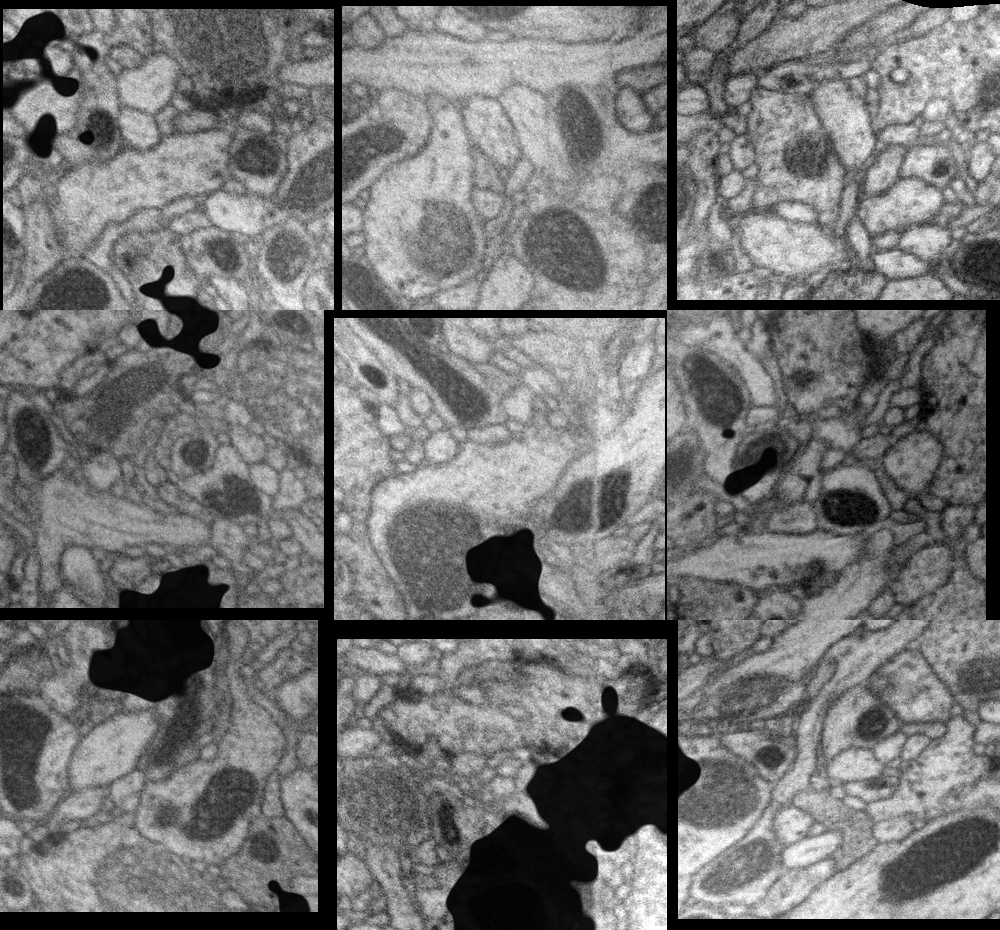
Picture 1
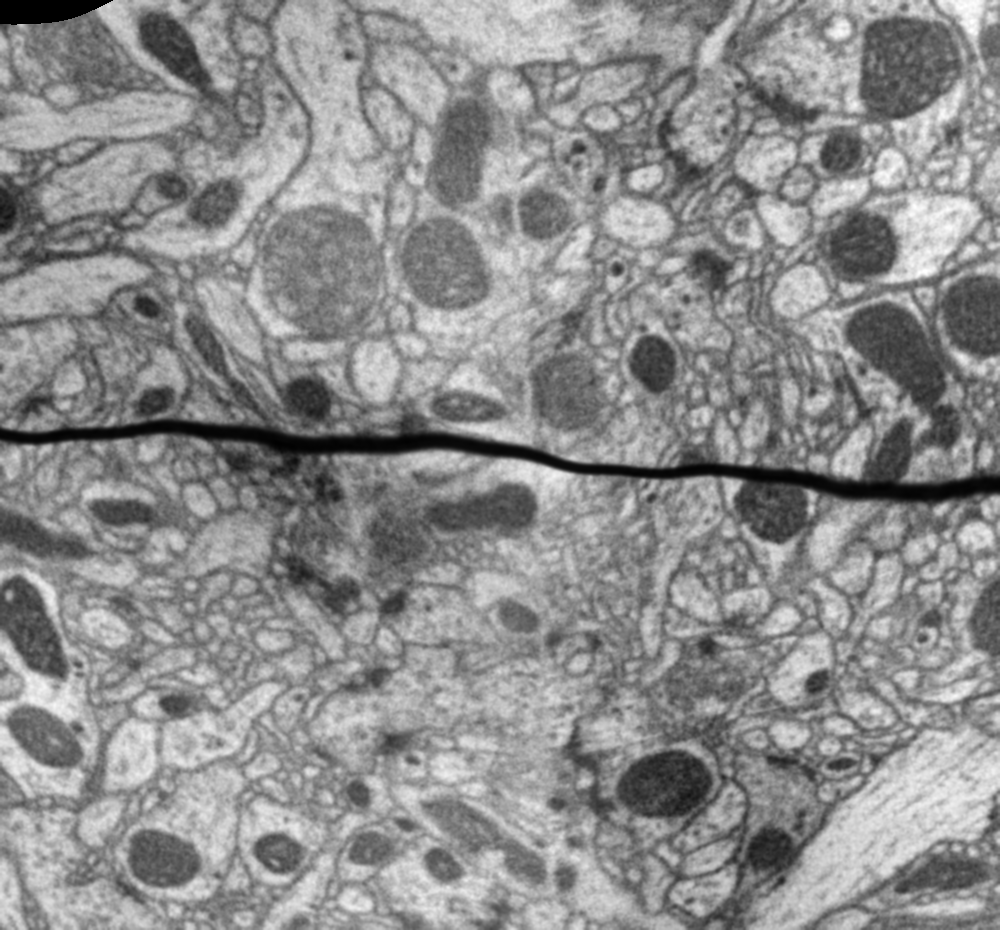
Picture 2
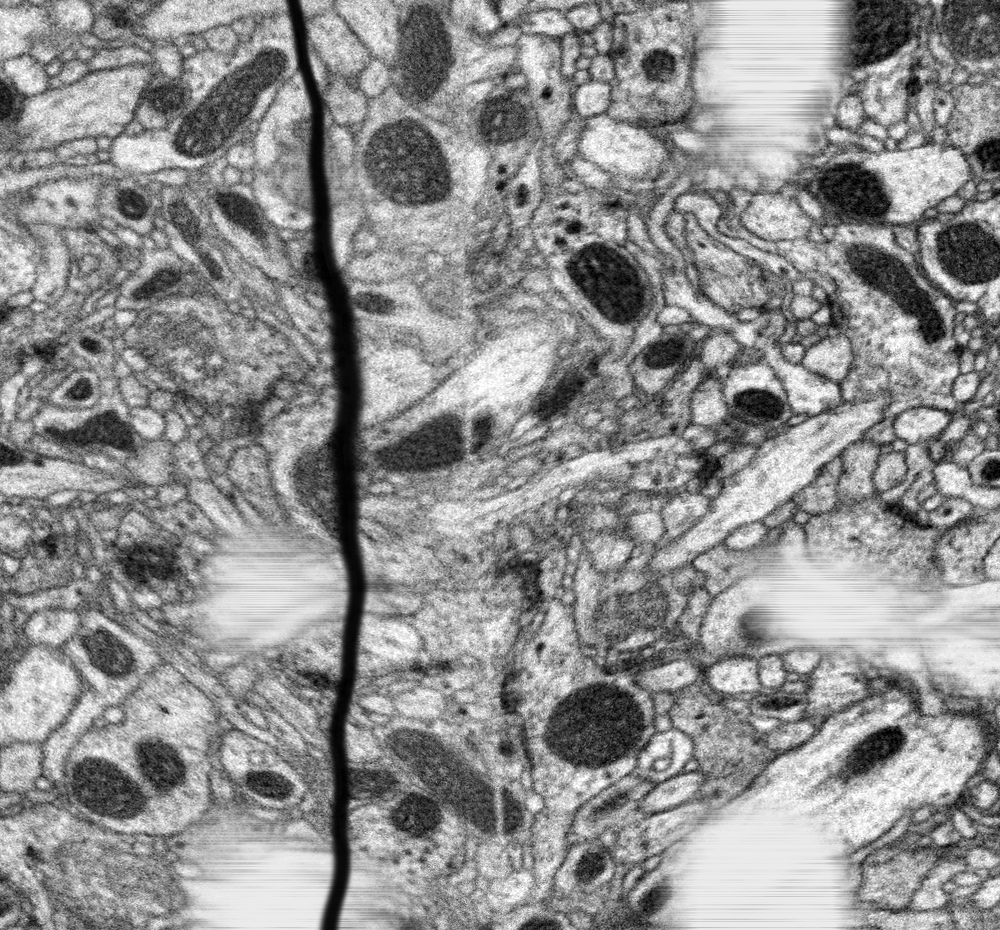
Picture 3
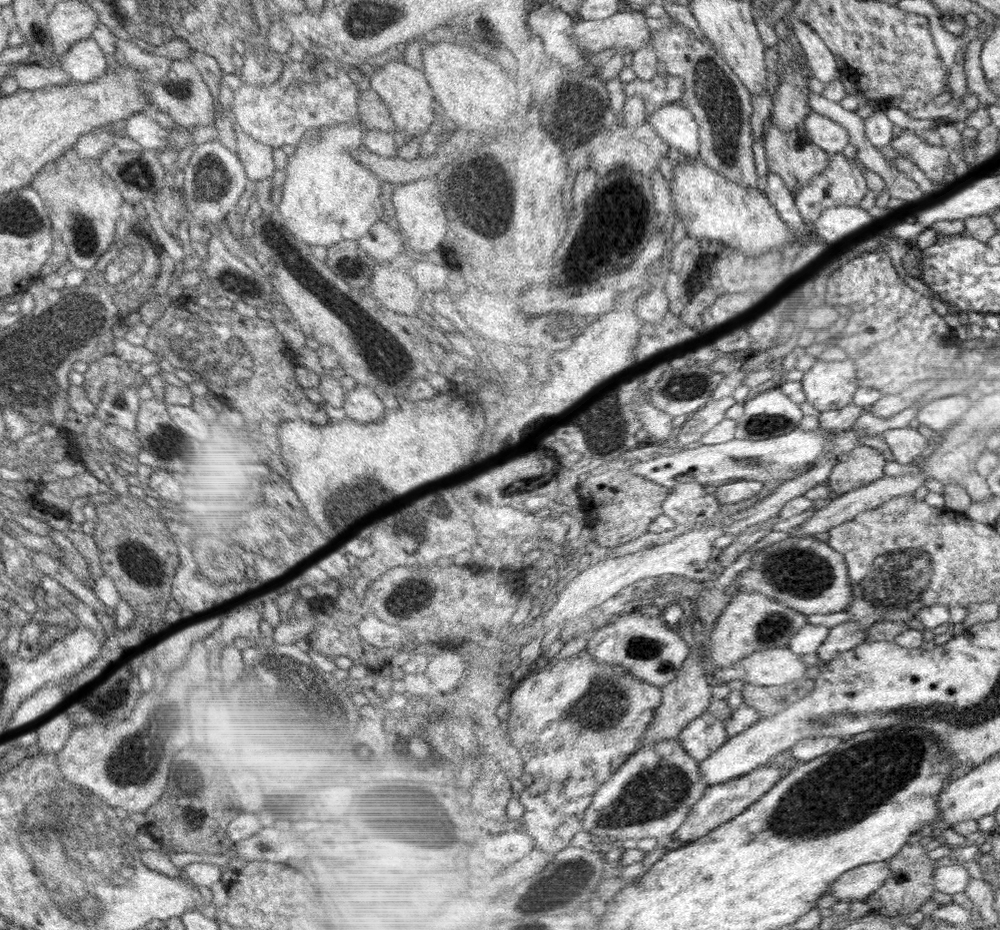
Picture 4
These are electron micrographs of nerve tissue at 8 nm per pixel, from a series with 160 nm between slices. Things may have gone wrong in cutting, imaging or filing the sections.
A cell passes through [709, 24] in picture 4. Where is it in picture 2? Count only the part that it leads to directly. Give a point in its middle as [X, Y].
[762, 164]

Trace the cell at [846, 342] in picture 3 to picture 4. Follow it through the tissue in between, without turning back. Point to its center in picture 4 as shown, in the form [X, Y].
[829, 385]

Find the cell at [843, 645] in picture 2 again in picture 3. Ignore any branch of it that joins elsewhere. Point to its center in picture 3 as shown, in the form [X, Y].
[861, 459]

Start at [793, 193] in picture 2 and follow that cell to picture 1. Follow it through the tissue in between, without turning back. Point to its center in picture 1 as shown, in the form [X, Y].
[887, 170]

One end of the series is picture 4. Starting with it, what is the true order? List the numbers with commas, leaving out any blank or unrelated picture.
4, 1, 3, 2

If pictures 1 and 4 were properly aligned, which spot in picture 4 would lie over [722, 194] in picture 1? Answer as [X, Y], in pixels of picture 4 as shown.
[630, 106]

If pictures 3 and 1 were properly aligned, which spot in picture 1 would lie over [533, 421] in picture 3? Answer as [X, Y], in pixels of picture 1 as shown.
[652, 517]

